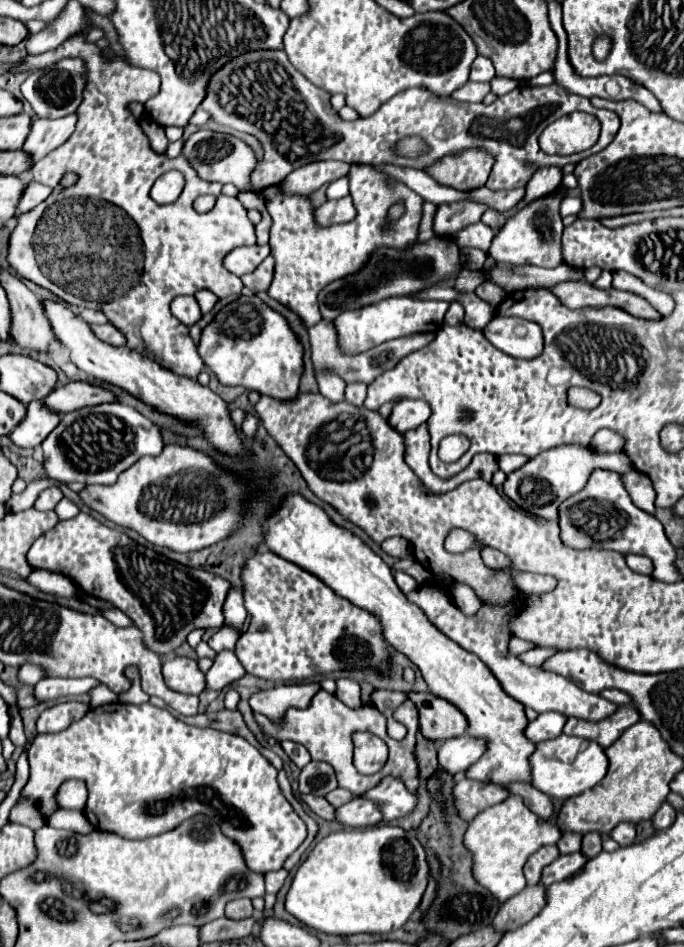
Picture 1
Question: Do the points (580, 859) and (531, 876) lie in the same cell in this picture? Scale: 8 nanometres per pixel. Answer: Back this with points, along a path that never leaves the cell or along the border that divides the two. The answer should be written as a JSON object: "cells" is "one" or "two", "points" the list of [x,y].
{"cells":"two","points":[[540,883],[542,870],[548,864],[551,864],[554,860],[556,860],[558,856],[561,855]]}

